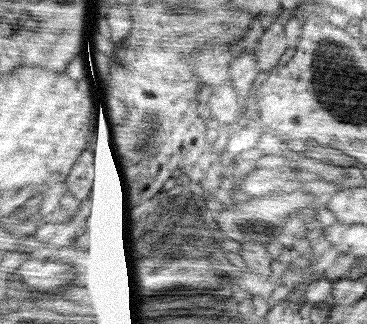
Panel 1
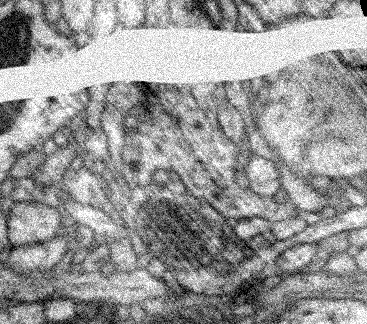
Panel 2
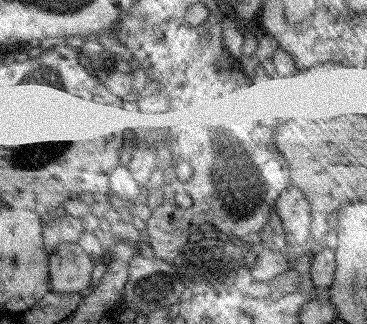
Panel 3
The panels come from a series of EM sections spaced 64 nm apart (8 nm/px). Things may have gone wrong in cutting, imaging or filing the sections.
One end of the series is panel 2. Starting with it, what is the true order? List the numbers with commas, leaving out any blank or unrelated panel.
2, 1, 3

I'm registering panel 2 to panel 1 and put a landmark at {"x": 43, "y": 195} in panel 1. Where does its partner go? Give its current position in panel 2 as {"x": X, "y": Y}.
{"x": 306, "y": 188}

